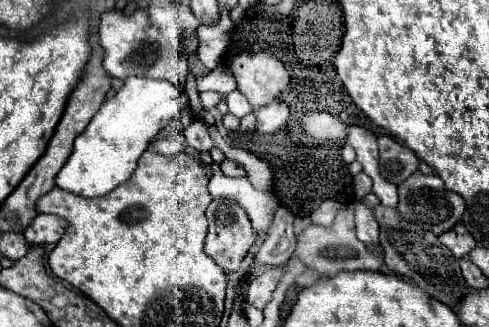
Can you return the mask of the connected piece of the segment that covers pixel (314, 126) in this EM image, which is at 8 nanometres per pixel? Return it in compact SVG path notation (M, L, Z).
M306 112L302 118L304 132L316 140L316 146L324 146L328 142L344 146L348 140L350 126L332 116L330 112Z

